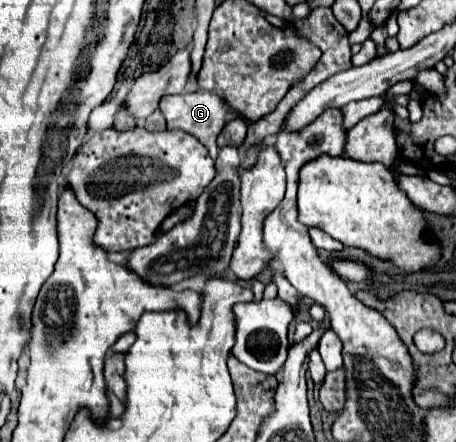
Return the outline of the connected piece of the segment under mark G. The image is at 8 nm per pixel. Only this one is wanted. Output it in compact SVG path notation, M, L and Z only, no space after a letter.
M195 91L195 93L185 93L185 95L169 95L169 97L161 99L159 107L167 119L167 129L181 129L189 135L195 135L209 149L209 155L213 159L217 157L217 151L219 151L217 135L229 121L229 113L231 113L231 109L227 107L227 103L223 101L223 97L219 93Z

